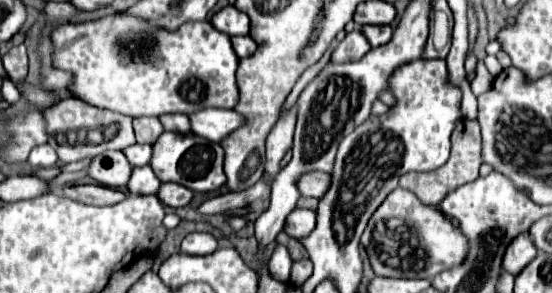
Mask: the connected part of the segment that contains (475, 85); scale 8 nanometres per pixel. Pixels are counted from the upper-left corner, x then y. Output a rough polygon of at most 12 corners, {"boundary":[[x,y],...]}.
{"boundary":[[476,51],[478,65],[472,79],[474,95],[480,95],[492,87],[494,77],[484,67],[486,53]]}

